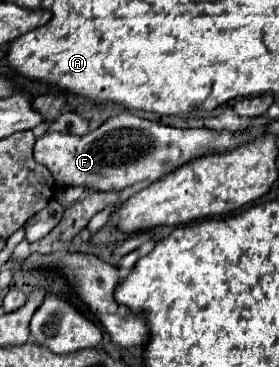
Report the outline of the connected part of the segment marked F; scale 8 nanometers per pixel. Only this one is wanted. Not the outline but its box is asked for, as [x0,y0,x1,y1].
[35,113,247,191]

